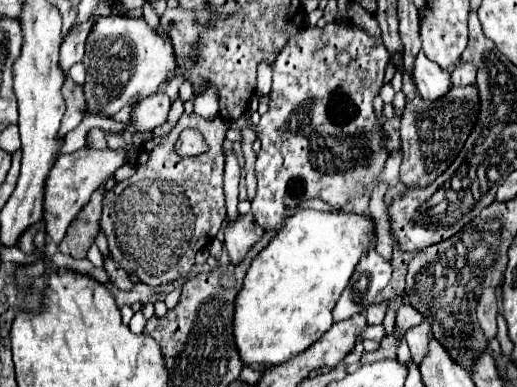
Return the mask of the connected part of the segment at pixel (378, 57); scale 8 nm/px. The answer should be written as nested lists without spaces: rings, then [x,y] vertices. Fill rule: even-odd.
[[[337,19],[323,29],[301,29],[281,49],[273,65],[273,87],[269,93],[269,111],[261,115],[257,125],[249,123],[245,115],[231,123],[231,129],[241,131],[249,125],[261,141],[257,155],[257,195],[251,201],[251,213],[259,227],[279,233],[285,213],[297,209],[307,199],[321,199],[331,207],[343,209],[353,199],[371,191],[379,181],[389,159],[387,135],[377,125],[373,99],[383,87],[385,69],[391,61],[381,37],[369,35],[363,27]]]

